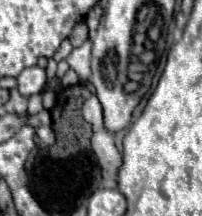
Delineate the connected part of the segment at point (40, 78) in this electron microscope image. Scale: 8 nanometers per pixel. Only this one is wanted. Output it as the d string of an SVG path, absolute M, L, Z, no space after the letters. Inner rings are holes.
M40 66L24 68L16 80L18 80L20 94L26 96L26 98L30 98L30 96L38 94L44 88L44 84L46 84L46 72Z

